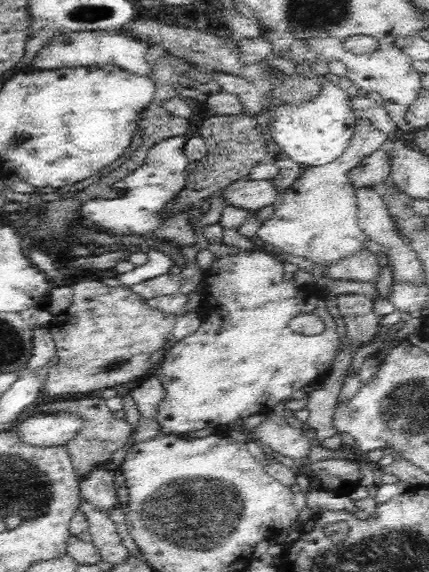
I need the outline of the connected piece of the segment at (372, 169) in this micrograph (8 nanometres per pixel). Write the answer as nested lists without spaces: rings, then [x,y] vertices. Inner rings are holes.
[[[386,147],[374,151],[347,173],[347,178],[355,190],[379,188],[390,180],[390,162]]]

